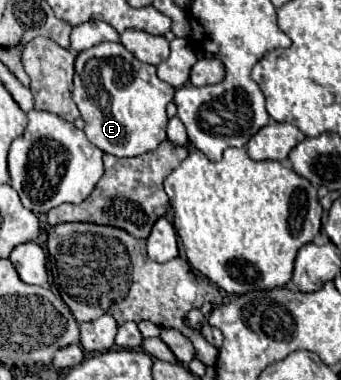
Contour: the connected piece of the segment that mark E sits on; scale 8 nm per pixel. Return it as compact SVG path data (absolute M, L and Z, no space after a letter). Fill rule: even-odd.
M99 43L85 49L75 59L73 101L85 119L87 139L103 153L115 157L137 157L155 151L167 139L165 107L173 99L175 87L163 83L155 67L141 63L121 43Z

